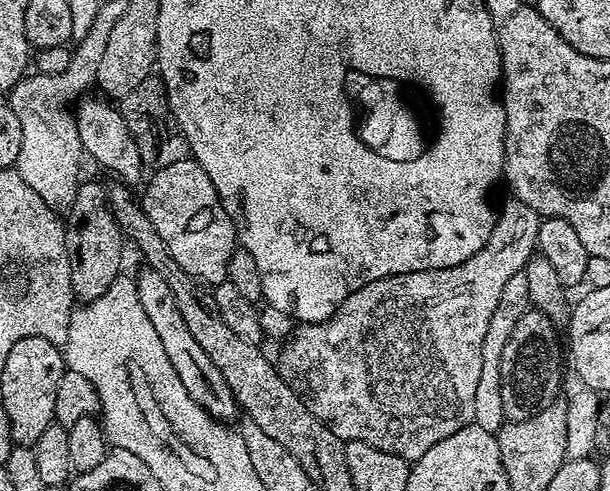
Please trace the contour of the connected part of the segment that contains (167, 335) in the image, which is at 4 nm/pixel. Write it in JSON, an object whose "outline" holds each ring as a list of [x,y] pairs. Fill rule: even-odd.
{"outline":[[[147,266],[142,267],[141,273],[136,273],[135,279],[143,311],[146,312],[155,334],[159,334],[159,342],[163,342],[163,350],[167,358],[171,358],[171,366],[175,366],[175,374],[179,374],[179,382],[187,386],[187,394],[191,394],[191,398],[195,398],[195,402],[203,406],[203,410],[207,410],[216,420],[233,422],[235,419],[236,421],[239,409],[237,399],[231,394],[231,386],[227,386],[227,381],[224,380],[223,374],[219,374],[215,362],[211,362],[211,358],[207,358],[207,353],[199,346],[199,342],[195,342],[191,330],[187,330],[187,322],[183,322],[183,314],[179,314],[179,305],[175,303],[173,291],[167,287],[167,282],[163,282],[163,277],[155,274],[155,270]]]}

